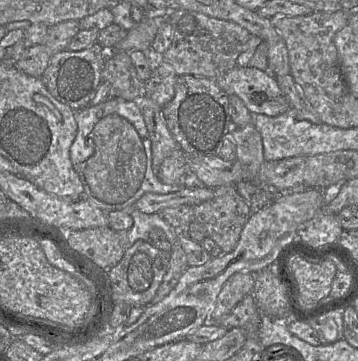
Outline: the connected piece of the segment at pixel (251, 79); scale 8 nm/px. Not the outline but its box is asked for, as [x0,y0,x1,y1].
[215,66,291,117]

